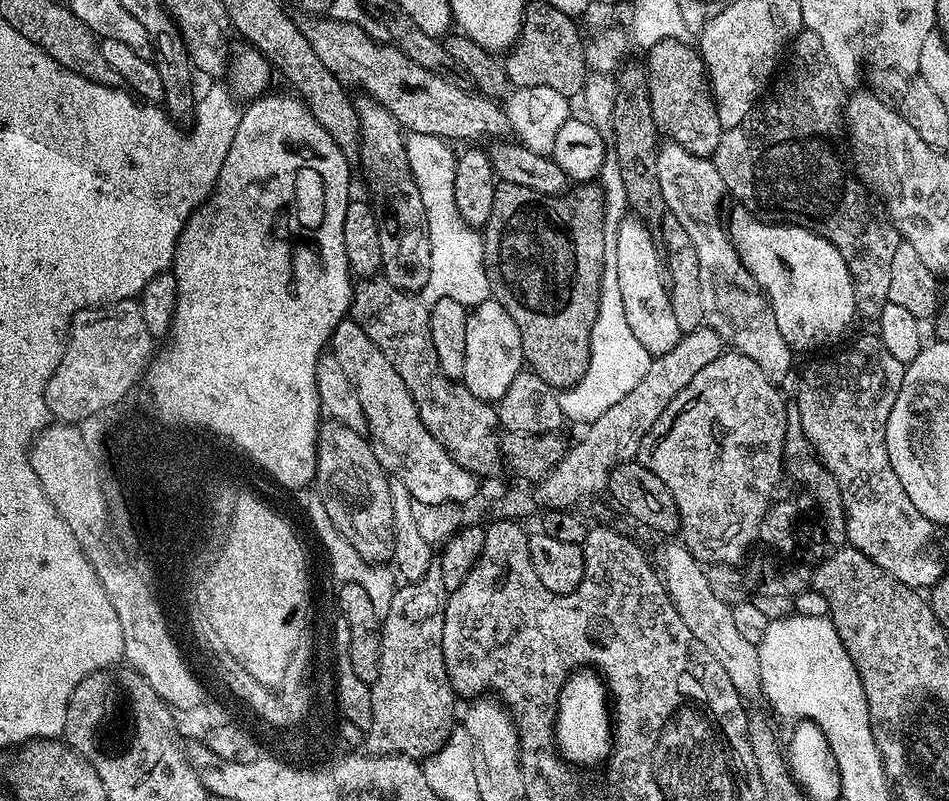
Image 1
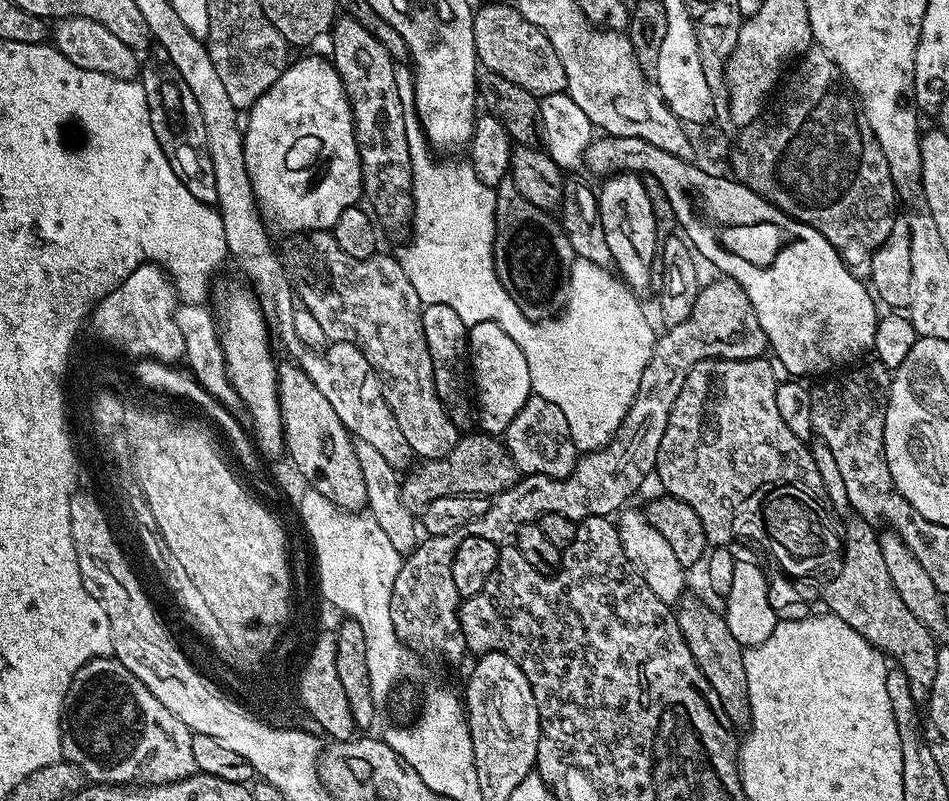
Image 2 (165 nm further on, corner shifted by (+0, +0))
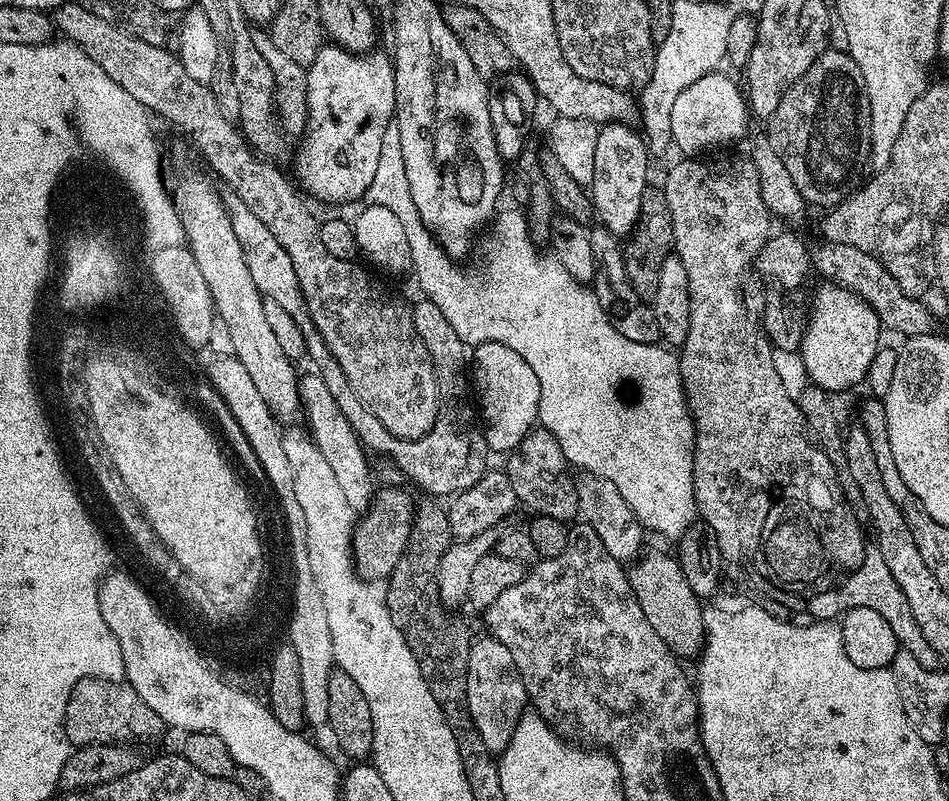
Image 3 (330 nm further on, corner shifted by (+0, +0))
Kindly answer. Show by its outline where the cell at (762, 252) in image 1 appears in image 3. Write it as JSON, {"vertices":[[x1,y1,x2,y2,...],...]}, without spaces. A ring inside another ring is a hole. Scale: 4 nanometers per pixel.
{"vertices":[[831,282,821,285,812,300,810,319,799,337,798,351,809,381,829,394,836,394,865,383,871,362,882,347,882,325,868,303,850,290]]}

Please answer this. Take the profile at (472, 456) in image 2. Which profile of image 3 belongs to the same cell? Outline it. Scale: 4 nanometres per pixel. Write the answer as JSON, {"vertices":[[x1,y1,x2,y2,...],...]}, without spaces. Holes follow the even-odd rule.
{"vertices":[[384,488,375,493,368,511,356,521,356,529,352,532,352,558,356,564,356,572,364,580,385,581,392,575,394,566,398,566,398,558,408,545,412,520,416,516,416,504,412,496,404,488],[364,564,376,564,376,568,367,568]]}

